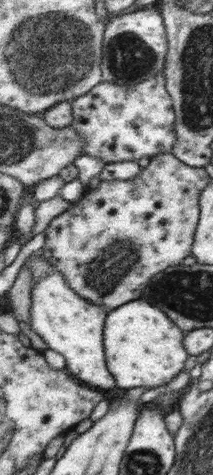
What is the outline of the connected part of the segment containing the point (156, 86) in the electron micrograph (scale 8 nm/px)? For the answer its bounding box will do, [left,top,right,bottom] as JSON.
[72,72,178,164]

